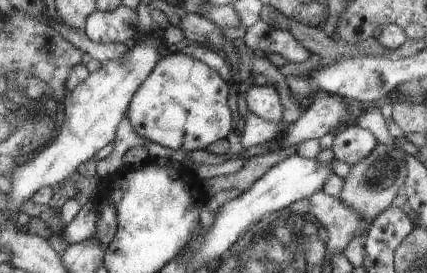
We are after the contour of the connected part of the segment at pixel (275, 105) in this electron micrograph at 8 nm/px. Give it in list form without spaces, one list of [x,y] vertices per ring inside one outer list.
[[[250,82],[241,93],[241,104],[258,118],[268,122],[280,122],[283,117],[283,104],[275,86],[266,84],[255,86]]]

